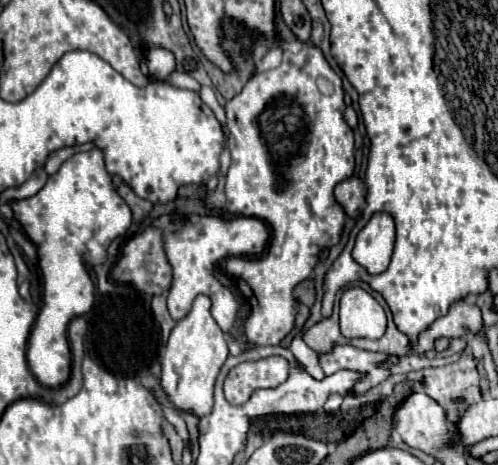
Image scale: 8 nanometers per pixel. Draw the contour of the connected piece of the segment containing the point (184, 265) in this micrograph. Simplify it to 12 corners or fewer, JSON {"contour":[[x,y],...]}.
{"contour":[[160,216],[174,270],[172,318],[198,294],[228,332],[232,292],[214,268],[228,254],[260,254],[258,218]]}

